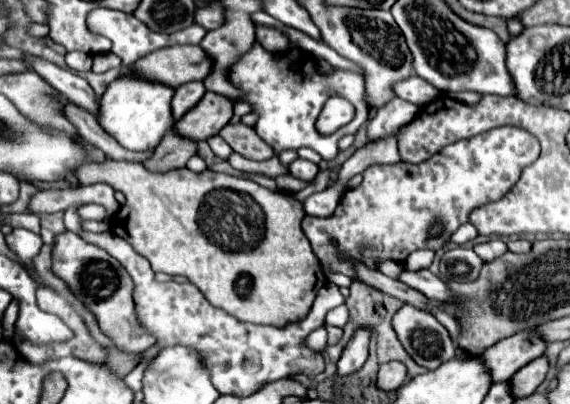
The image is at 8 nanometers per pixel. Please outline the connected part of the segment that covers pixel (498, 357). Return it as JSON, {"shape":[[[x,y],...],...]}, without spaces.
{"shape":[[[518,332],[490,346],[482,354],[482,360],[490,368],[492,380],[504,382],[510,380],[522,366],[542,356],[544,350],[546,350],[546,340],[542,340],[536,332]]]}

